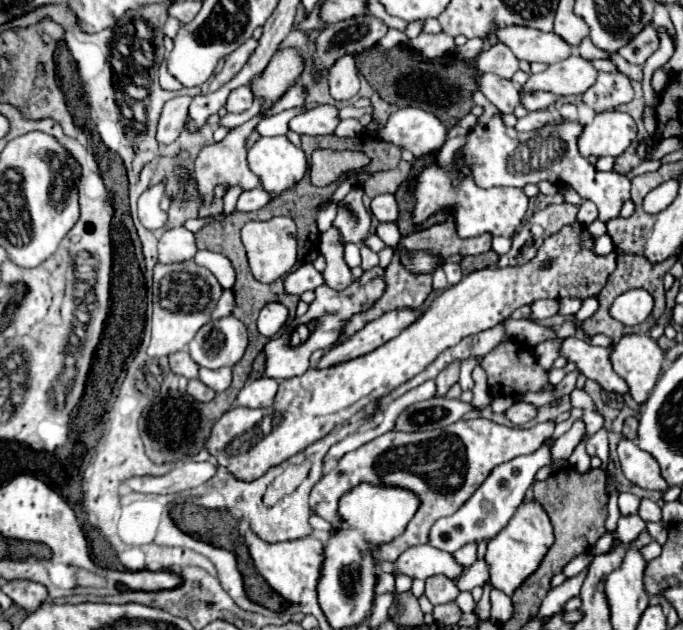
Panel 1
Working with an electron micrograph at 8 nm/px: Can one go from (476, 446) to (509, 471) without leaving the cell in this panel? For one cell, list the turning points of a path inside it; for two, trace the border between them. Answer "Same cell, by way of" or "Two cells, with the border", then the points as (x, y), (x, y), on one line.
Two cells, with the border (473, 494), (484, 483), (484, 480), (486, 480), (496, 466), (509, 462), (512, 458), (516, 458), (516, 456), (532, 454), (540, 446)

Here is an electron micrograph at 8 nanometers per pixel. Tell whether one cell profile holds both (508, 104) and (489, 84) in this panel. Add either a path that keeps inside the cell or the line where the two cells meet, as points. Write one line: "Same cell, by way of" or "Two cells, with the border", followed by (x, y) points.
Same cell, by way of (496, 97)

